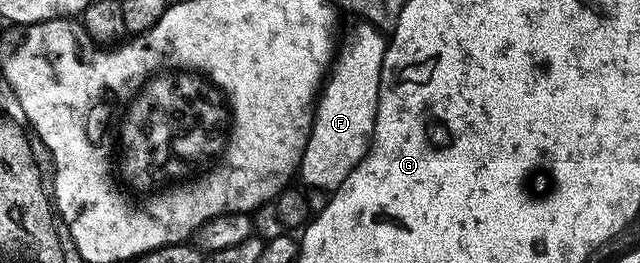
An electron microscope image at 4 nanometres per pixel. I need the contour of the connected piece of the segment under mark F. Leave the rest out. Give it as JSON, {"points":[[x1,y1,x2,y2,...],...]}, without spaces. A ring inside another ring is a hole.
{"points":[[355,24,351,35,338,47,337,57,329,70,329,77,321,87,317,99,315,119,311,121,311,135,305,144,303,159,297,174,304,187,335,191,357,168,371,144,371,133,377,116,381,64,387,51,388,39,384,31,370,24]]}

